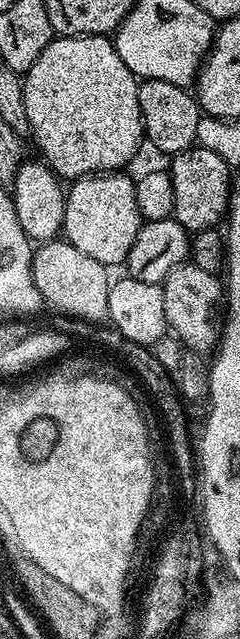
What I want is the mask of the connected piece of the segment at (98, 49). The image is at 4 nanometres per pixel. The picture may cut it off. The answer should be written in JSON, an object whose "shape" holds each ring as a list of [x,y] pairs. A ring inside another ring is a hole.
{"shape":[[[66,35],[53,38],[52,42],[46,45],[46,49],[34,61],[34,65],[23,76],[24,100],[26,101],[26,117],[28,118],[28,129],[31,138],[36,138],[36,143],[40,146],[43,162],[47,163],[57,175],[68,181],[75,181],[84,178],[85,175],[95,175],[97,173],[116,173],[124,167],[136,155],[136,150],[140,147],[140,142],[145,142],[144,122],[140,116],[140,106],[138,105],[138,93],[140,88],[138,80],[130,69],[126,69],[126,61],[118,57],[115,42],[106,35]]]}

